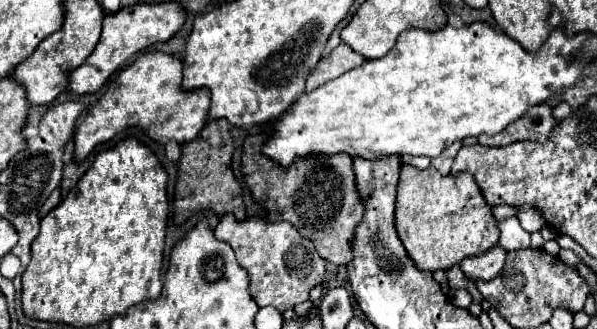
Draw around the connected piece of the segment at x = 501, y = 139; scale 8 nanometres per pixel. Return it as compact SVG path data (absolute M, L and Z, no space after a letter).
M543 103L543 105L531 107L521 119L507 125L501 133L493 137L479 135L479 143L487 147L501 147L501 145L509 145L513 141L525 141L525 139L545 141L553 125L555 125L555 119L551 117L551 107Z

